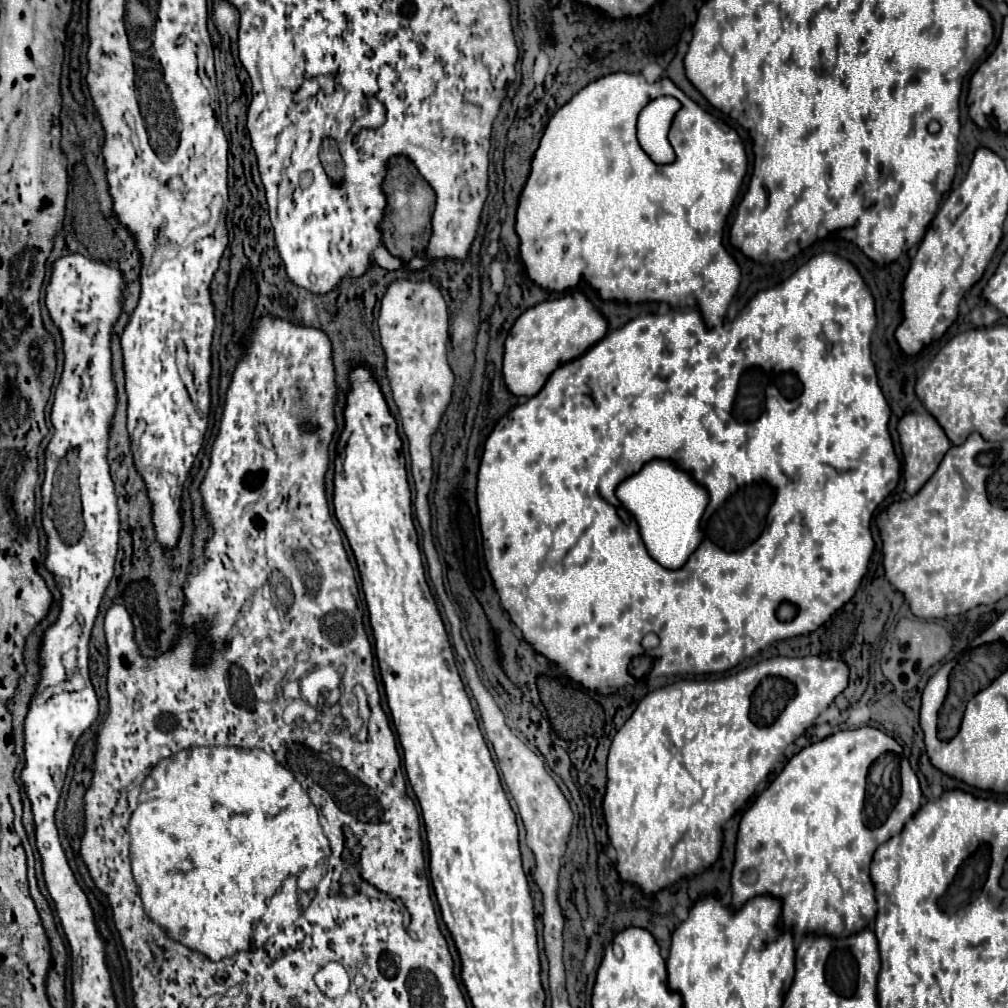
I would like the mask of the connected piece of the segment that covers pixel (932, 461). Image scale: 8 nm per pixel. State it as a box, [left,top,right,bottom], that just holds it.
[897,413,951,495]

